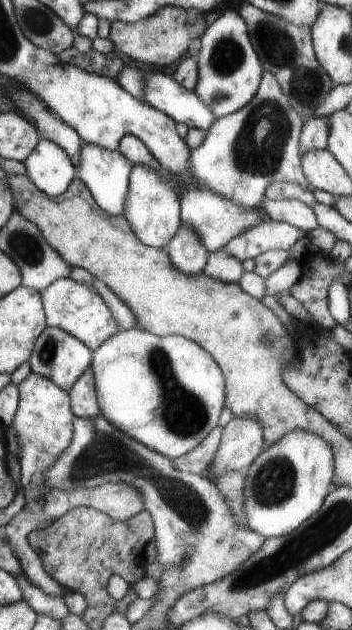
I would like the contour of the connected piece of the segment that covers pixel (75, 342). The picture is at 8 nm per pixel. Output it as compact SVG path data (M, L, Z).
M48 326L47 330L39 337L35 352L31 357L33 362L33 372L47 376L49 380L55 380L61 388L71 392L77 380L82 378L83 374L92 368L94 363L95 351L91 350L87 344L79 340L77 336L69 334L63 328L57 326Z

